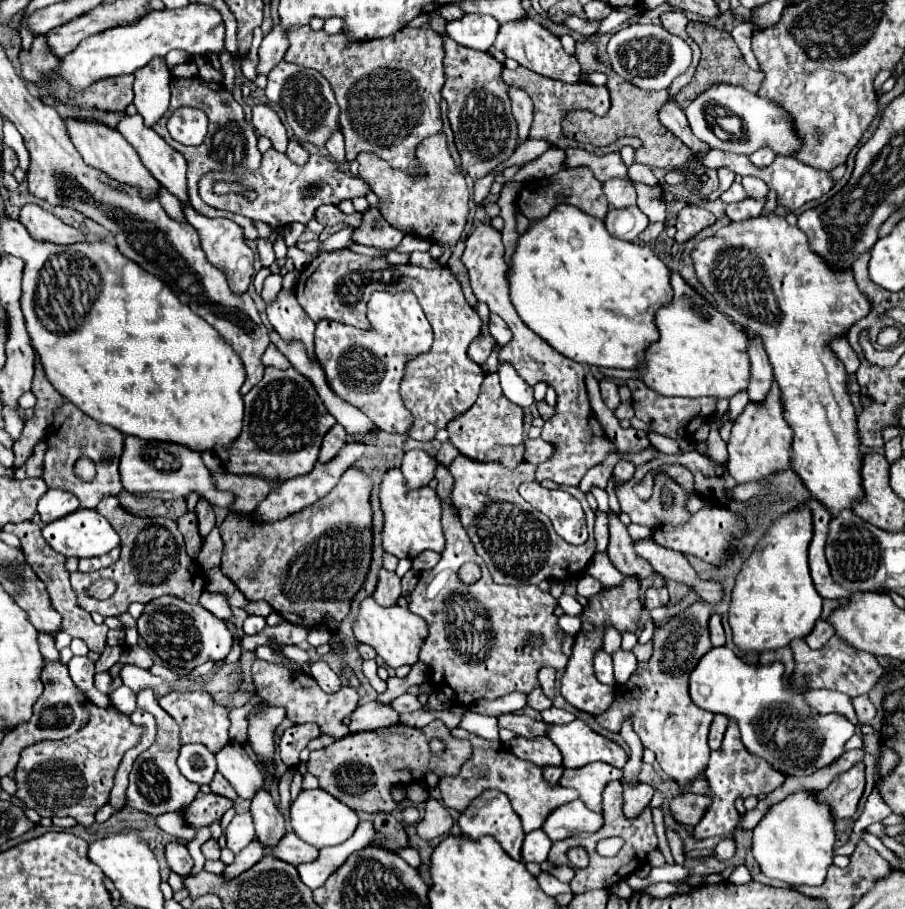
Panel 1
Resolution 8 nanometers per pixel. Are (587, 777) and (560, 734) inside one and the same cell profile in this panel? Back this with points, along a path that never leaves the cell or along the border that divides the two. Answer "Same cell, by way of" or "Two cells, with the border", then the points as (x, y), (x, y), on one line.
Two cells, with the border (564, 768), (580, 770), (581, 767), (586, 767), (588, 764), (603, 762), (622, 770)

